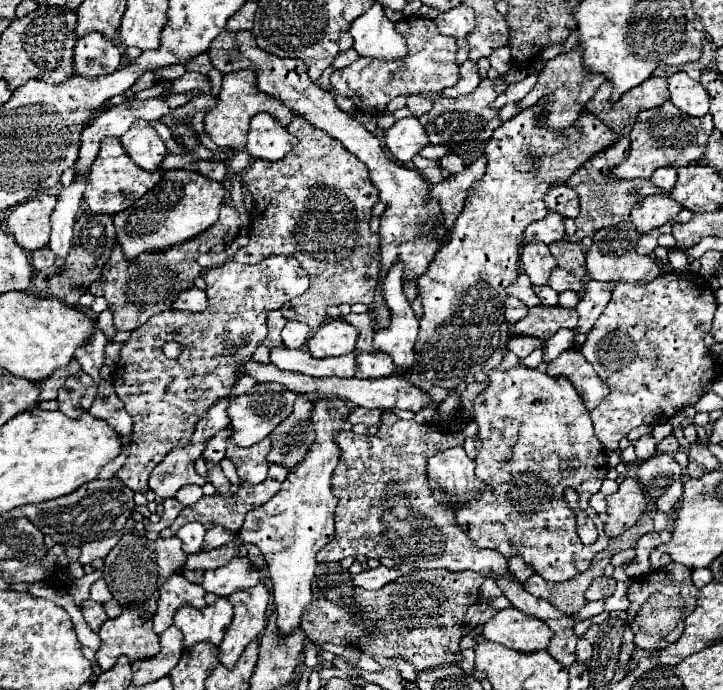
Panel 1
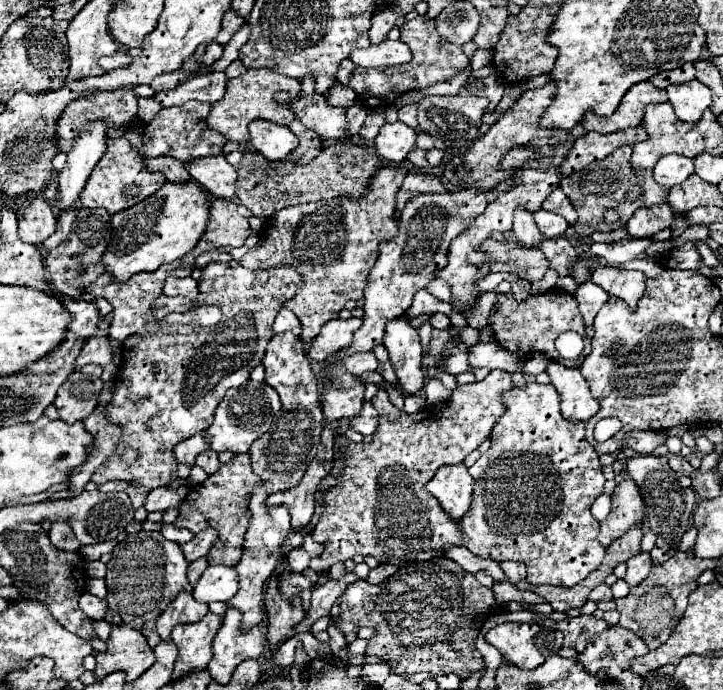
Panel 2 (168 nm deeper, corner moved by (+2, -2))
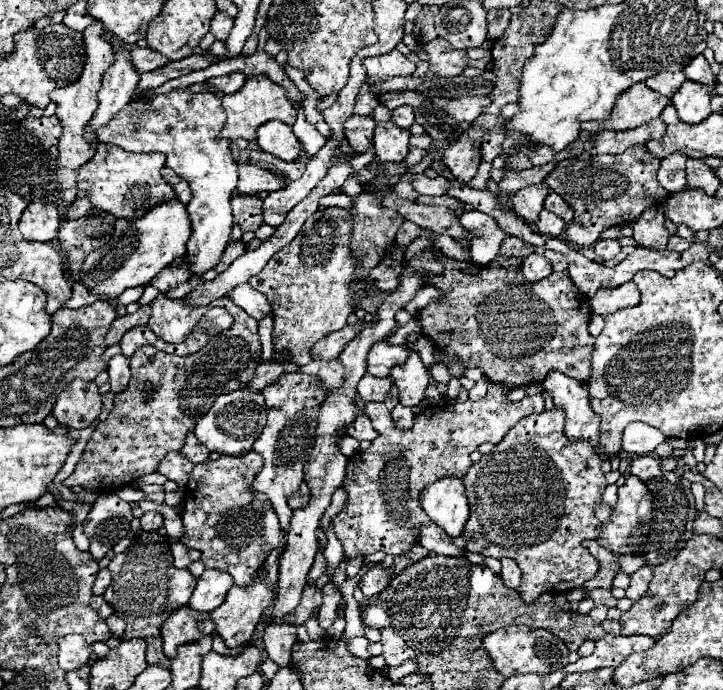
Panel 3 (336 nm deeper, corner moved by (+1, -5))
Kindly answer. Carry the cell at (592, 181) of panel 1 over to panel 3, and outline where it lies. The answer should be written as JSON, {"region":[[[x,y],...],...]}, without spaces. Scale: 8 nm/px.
{"region":[[[645,144],[633,146],[615,156],[593,156],[589,160],[563,160],[545,180],[553,192],[557,192],[575,210],[571,224],[567,224],[567,238],[579,246],[593,246],[599,234],[611,226],[631,224],[639,214],[651,206],[659,206],[667,200],[667,190],[657,182],[659,158],[647,154]]]}

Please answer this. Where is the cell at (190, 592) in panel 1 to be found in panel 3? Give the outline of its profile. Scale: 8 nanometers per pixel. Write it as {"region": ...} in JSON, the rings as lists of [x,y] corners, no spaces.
{"region":[[[179,606],[161,626],[163,652],[167,658],[175,658],[177,646],[195,642],[205,634],[213,634],[215,622],[209,612],[197,612],[189,606]]]}

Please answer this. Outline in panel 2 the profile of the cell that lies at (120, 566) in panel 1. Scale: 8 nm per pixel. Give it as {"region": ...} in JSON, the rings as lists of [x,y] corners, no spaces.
{"region":[[[142,529],[134,535],[134,539],[126,539],[114,547],[104,579],[108,585],[106,601],[126,625],[140,631],[148,639],[150,647],[156,647],[160,641],[156,633],[158,615],[162,615],[162,611],[174,601],[180,591],[192,591],[186,569],[188,561],[184,559],[178,543],[164,539],[160,531]]]}

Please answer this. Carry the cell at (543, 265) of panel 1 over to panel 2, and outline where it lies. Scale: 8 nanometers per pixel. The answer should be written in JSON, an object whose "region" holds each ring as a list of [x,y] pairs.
{"region":[[[518,207],[518,211],[514,211],[512,233],[526,247],[536,247],[542,241],[542,233],[538,231],[538,225],[534,223],[532,213],[526,211],[524,207]]]}

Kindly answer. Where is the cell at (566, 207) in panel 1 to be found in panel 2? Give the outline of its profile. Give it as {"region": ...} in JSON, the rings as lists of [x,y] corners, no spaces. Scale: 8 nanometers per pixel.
{"region":[[[558,187],[558,189],[554,189],[554,191],[546,197],[546,201],[542,203],[542,209],[562,215],[570,225],[574,225],[574,223],[576,223],[576,219],[578,219],[576,209],[572,207],[570,199],[566,199],[566,195],[564,195],[564,191],[562,191],[560,187]]]}

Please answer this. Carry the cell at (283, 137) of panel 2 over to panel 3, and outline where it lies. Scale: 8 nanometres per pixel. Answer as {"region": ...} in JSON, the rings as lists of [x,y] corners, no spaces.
{"region":[[[279,120],[265,122],[263,126],[257,128],[257,144],[263,152],[269,152],[285,162],[297,160],[301,152],[301,144],[295,138],[291,126]]]}

